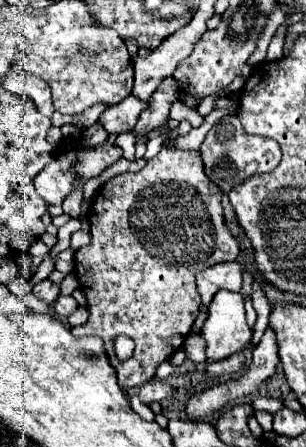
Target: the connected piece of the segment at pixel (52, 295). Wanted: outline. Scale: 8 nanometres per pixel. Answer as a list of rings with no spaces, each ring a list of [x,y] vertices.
[[[44,279],[44,281],[40,281],[40,283],[34,285],[34,295],[38,299],[46,301],[46,303],[54,303],[58,299],[58,295],[60,295],[60,285],[52,283],[50,279]]]

